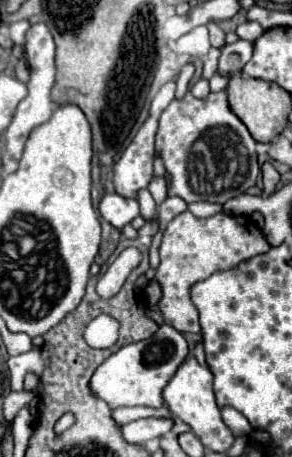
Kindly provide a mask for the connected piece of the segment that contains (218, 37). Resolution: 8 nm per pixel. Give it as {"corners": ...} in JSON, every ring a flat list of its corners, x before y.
{"corners":[[208,22,208,32,210,32,210,44,214,48,222,48,224,46,224,32,218,28,216,22]]}

